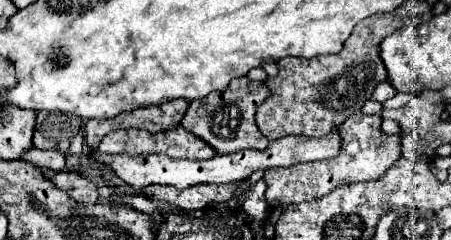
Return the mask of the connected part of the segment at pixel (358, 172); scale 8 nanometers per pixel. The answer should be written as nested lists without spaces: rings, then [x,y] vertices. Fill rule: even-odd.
[[[354,114],[348,118],[342,128],[342,152],[336,158],[310,162],[304,166],[292,166],[288,170],[266,170],[264,182],[266,182],[266,202],[272,208],[286,206],[286,204],[298,204],[304,200],[314,200],[330,190],[352,184],[352,182],[374,182],[380,180],[386,170],[402,156],[402,142],[400,136],[388,136],[380,130],[382,118],[380,116],[366,116],[366,114]]]

